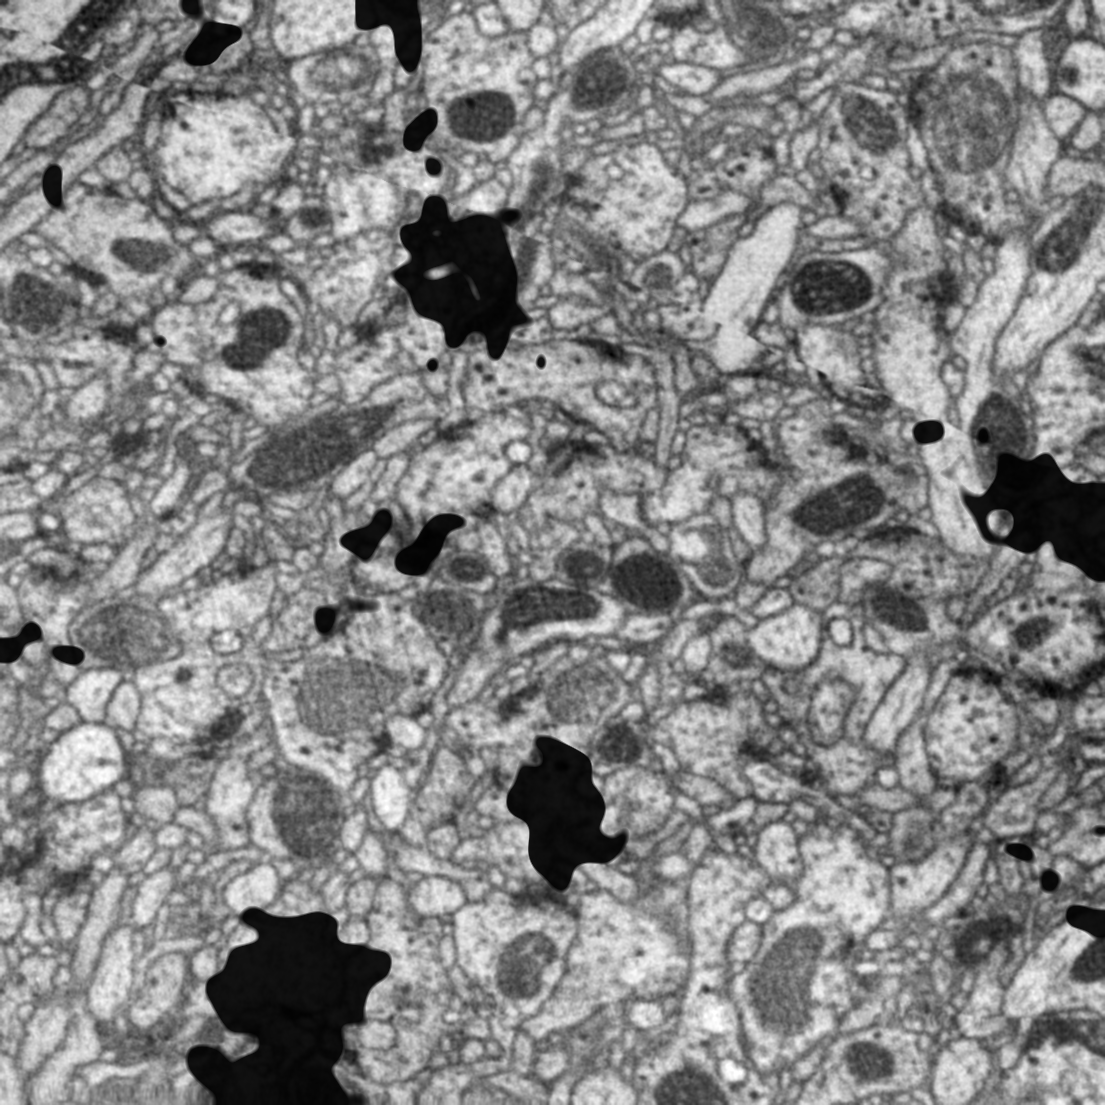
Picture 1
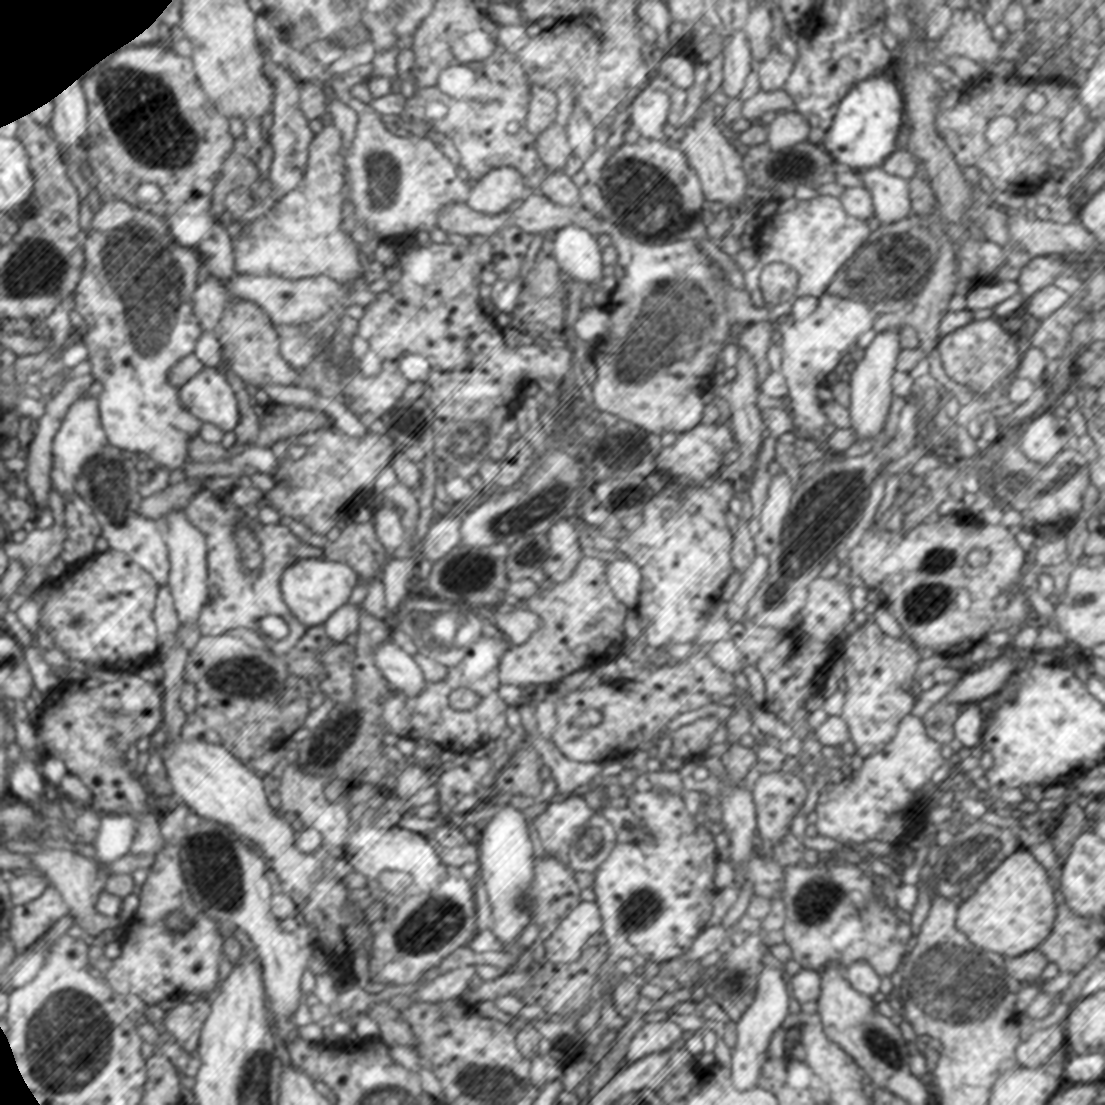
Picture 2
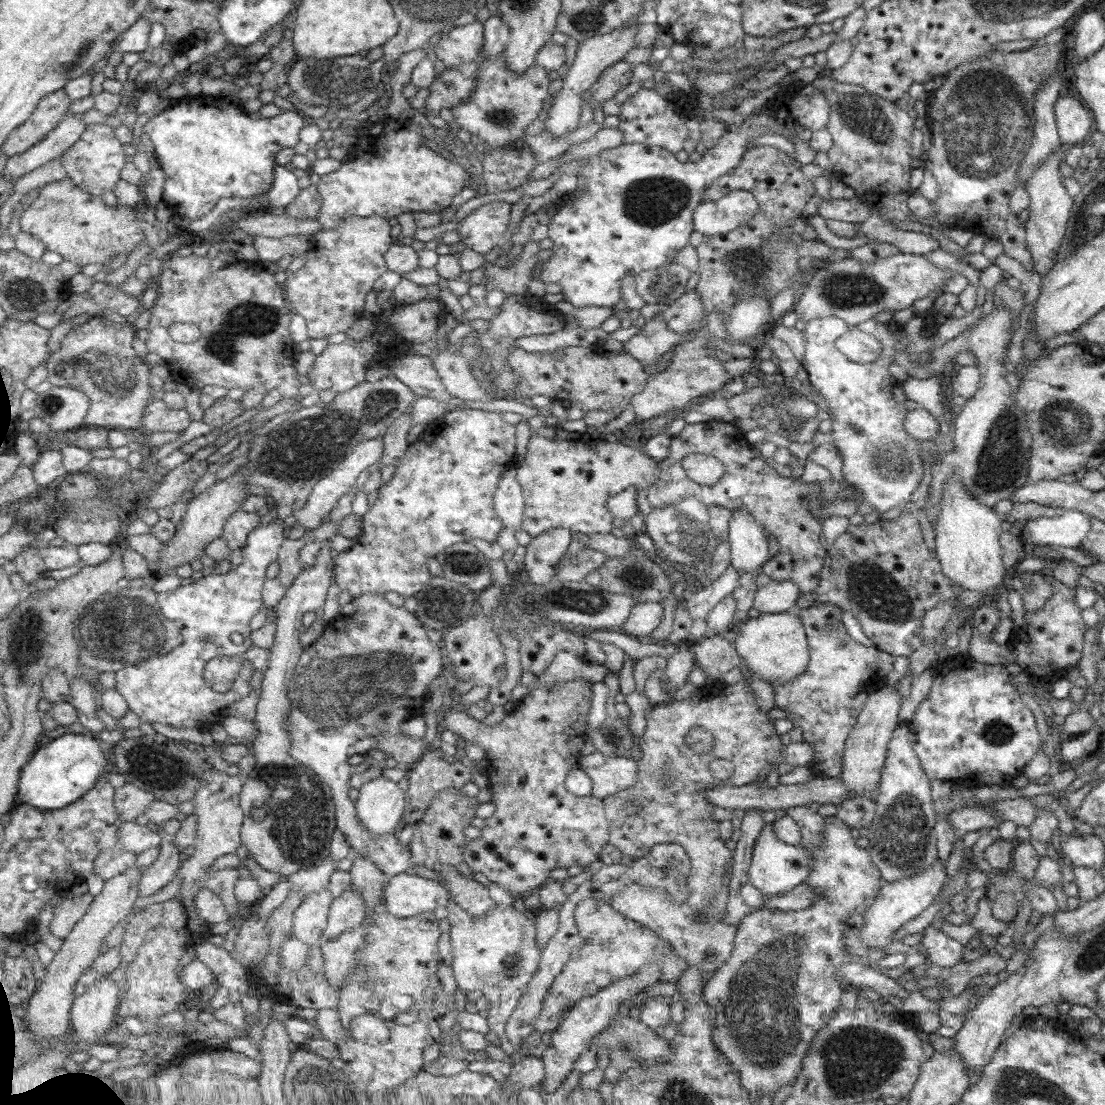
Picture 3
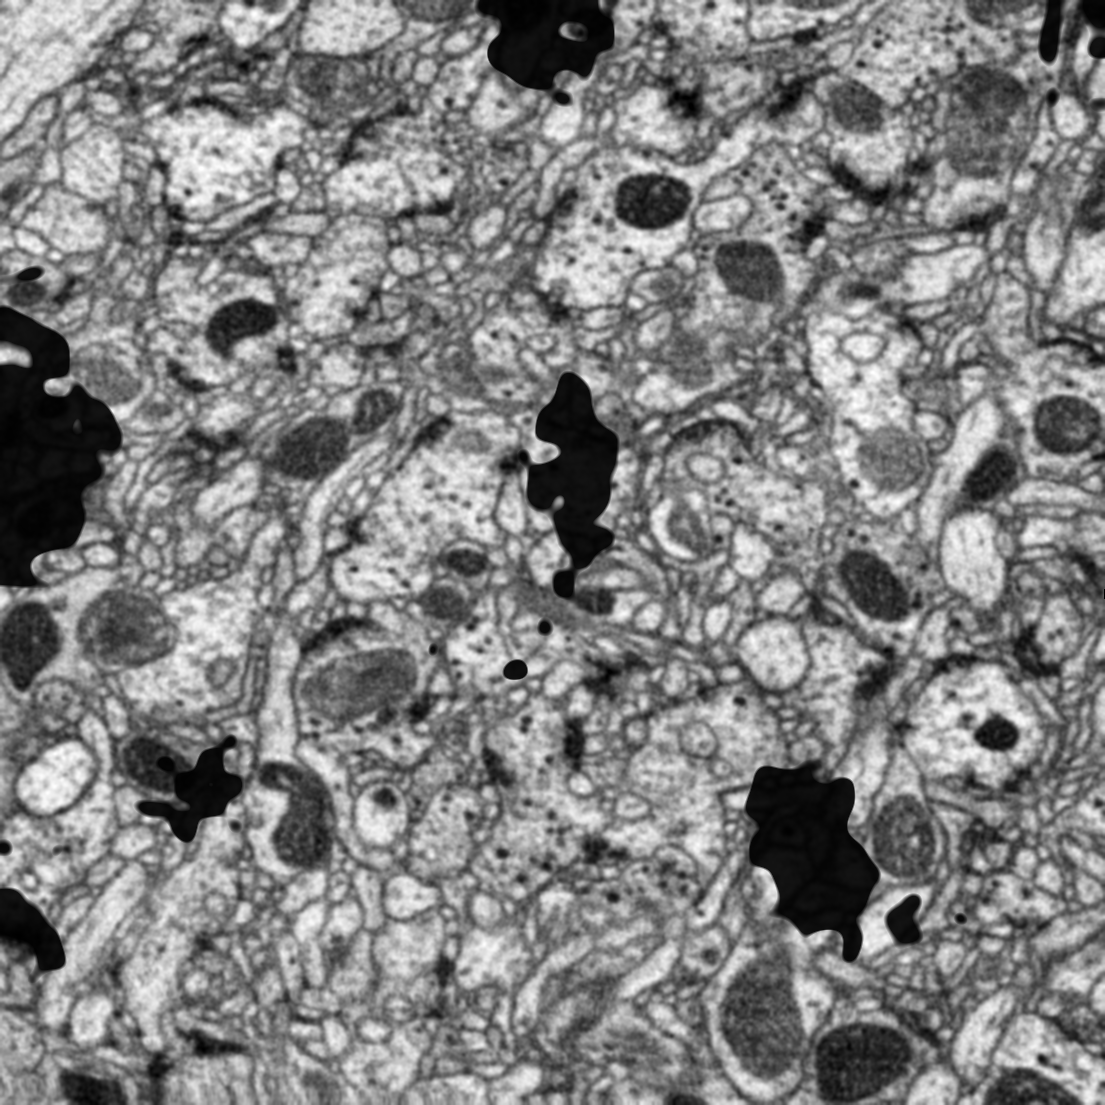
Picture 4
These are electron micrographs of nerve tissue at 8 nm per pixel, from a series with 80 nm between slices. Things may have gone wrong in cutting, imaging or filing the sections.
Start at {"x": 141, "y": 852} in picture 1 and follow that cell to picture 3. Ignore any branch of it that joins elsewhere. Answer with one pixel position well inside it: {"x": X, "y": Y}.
{"x": 113, "y": 862}

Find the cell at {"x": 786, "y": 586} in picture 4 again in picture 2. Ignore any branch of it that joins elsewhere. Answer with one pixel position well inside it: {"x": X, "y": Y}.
{"x": 343, "y": 621}

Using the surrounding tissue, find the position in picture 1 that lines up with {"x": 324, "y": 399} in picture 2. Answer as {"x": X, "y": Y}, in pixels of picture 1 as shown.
{"x": 683, "y": 804}

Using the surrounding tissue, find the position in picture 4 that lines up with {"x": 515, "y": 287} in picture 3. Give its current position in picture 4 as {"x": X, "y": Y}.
{"x": 515, "y": 287}

